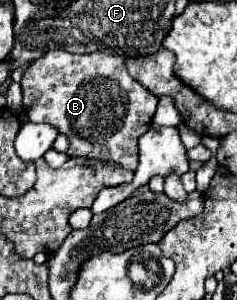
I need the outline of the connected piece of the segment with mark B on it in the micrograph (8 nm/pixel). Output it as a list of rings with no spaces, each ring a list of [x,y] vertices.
[[[51,50],[41,60],[35,60],[33,66],[21,78],[23,88],[23,108],[31,122],[47,122],[59,128],[61,134],[69,138],[71,148],[67,156],[97,158],[105,162],[117,162],[127,170],[137,168],[137,138],[145,134],[145,128],[151,126],[151,118],[157,108],[157,96],[147,88],[135,82],[125,70],[125,58],[105,52],[93,54],[71,54],[61,50]]]

